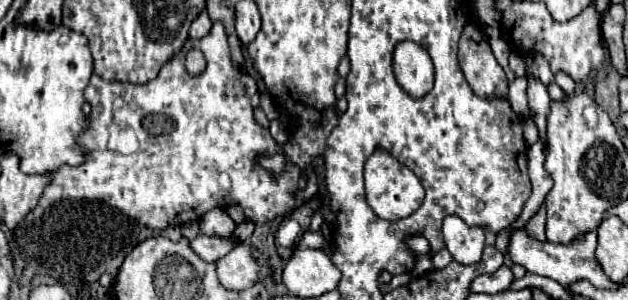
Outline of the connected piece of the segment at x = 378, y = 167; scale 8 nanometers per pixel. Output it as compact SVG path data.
M376 148L364 166L364 184L366 200L376 216L384 220L400 220L416 212L424 200L424 188L420 180L410 172L406 166L402 166L394 156L390 156L384 148Z

